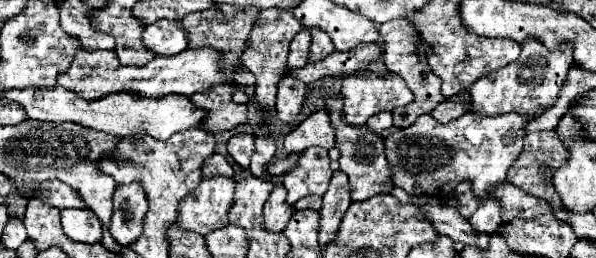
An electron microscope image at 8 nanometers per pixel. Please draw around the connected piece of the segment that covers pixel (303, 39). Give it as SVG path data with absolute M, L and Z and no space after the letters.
M303 28L301 32L297 32L297 36L291 40L291 50L289 50L289 62L287 68L289 70L297 70L307 66L307 56L309 56L309 32Z

